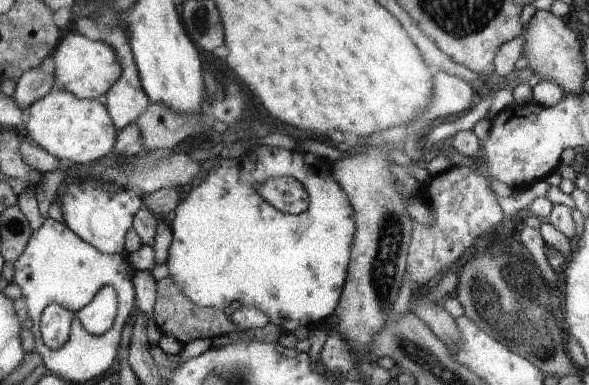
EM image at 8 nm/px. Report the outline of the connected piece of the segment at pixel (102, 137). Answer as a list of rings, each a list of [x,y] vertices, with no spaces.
[[[55,87],[46,97],[29,106],[29,121],[27,121],[27,127],[22,130],[22,134],[59,160],[68,159],[74,164],[85,166],[97,162],[111,152],[113,144],[116,143],[116,131],[106,107],[101,103],[95,100],[78,99],[70,92]]]

